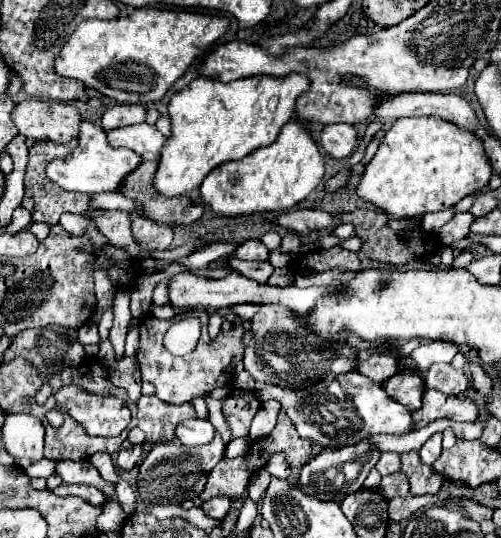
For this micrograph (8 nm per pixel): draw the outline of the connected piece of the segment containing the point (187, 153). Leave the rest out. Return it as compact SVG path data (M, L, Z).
M290 74L284 78L276 76L250 76L234 82L214 82L208 78L192 80L182 92L174 94L168 104L168 114L172 122L172 138L166 140L164 152L160 154L160 164L154 176L154 188L164 196L190 194L200 188L208 172L212 172L222 162L242 160L250 152L264 148L276 140L282 126L294 116L294 106L298 96L308 92L310 80L304 74Z

